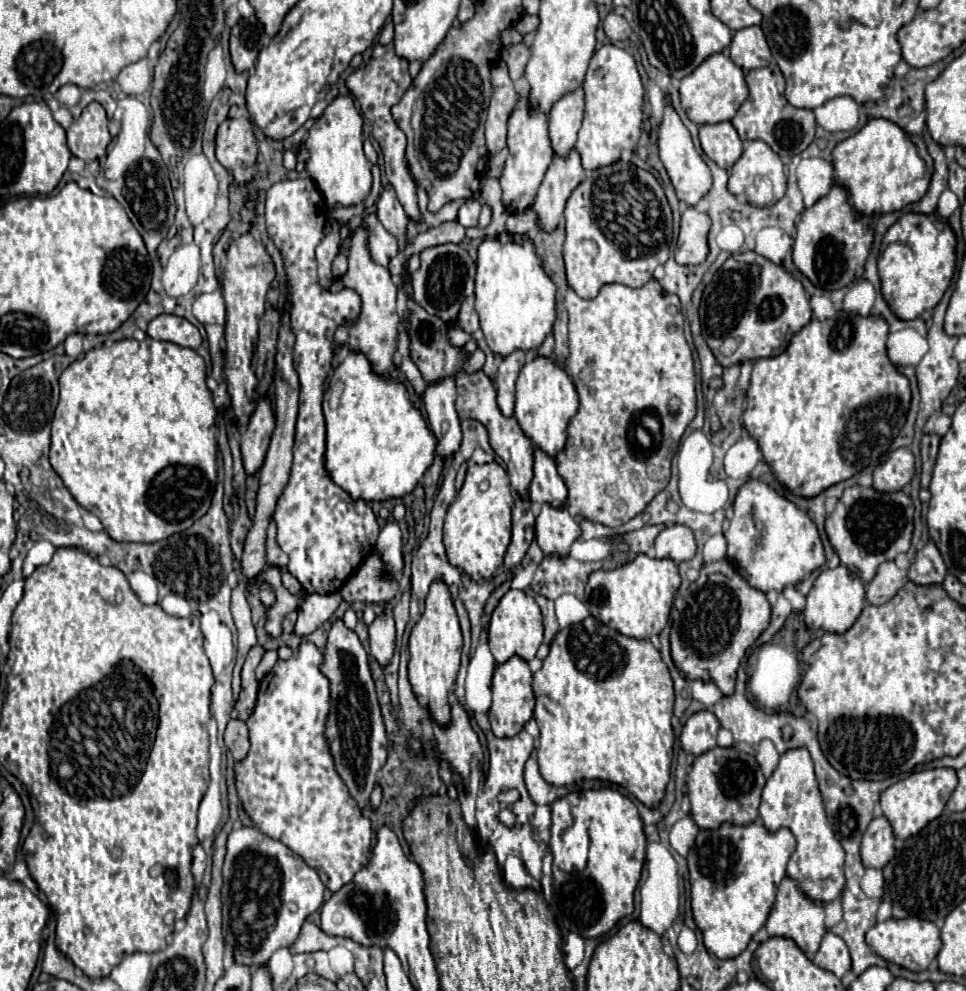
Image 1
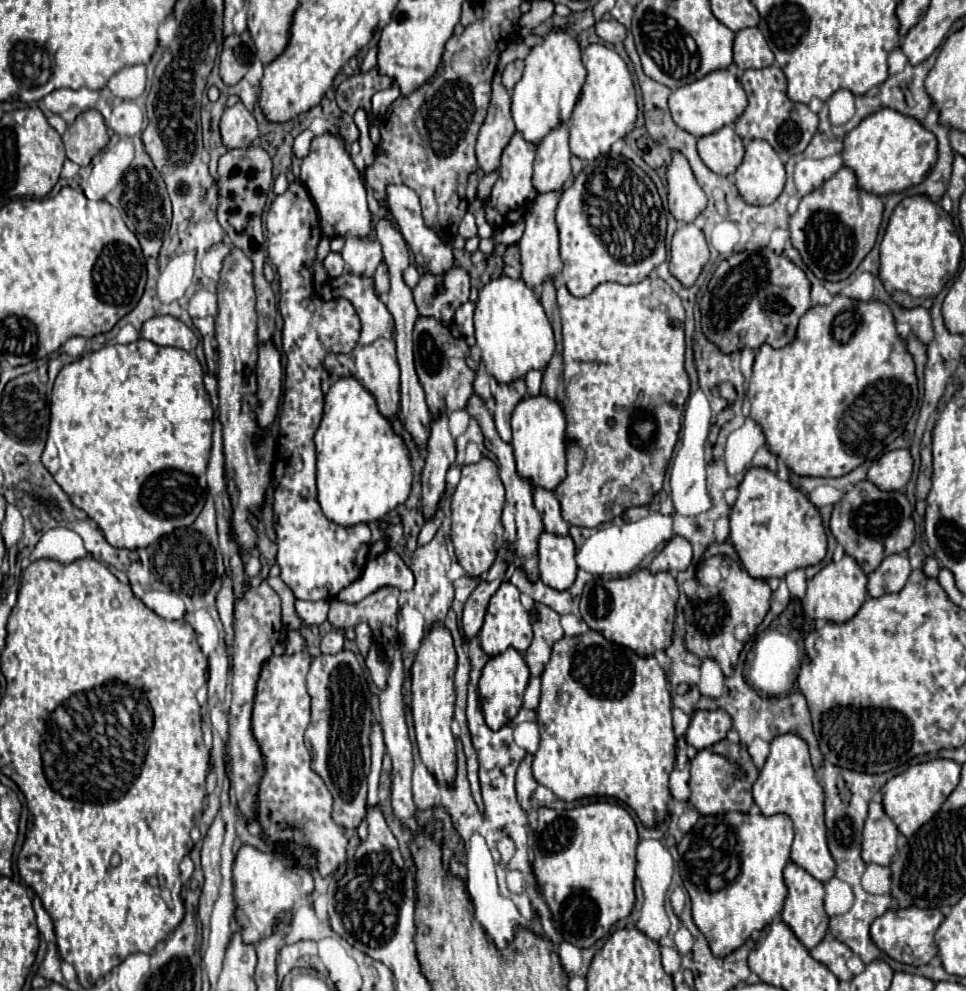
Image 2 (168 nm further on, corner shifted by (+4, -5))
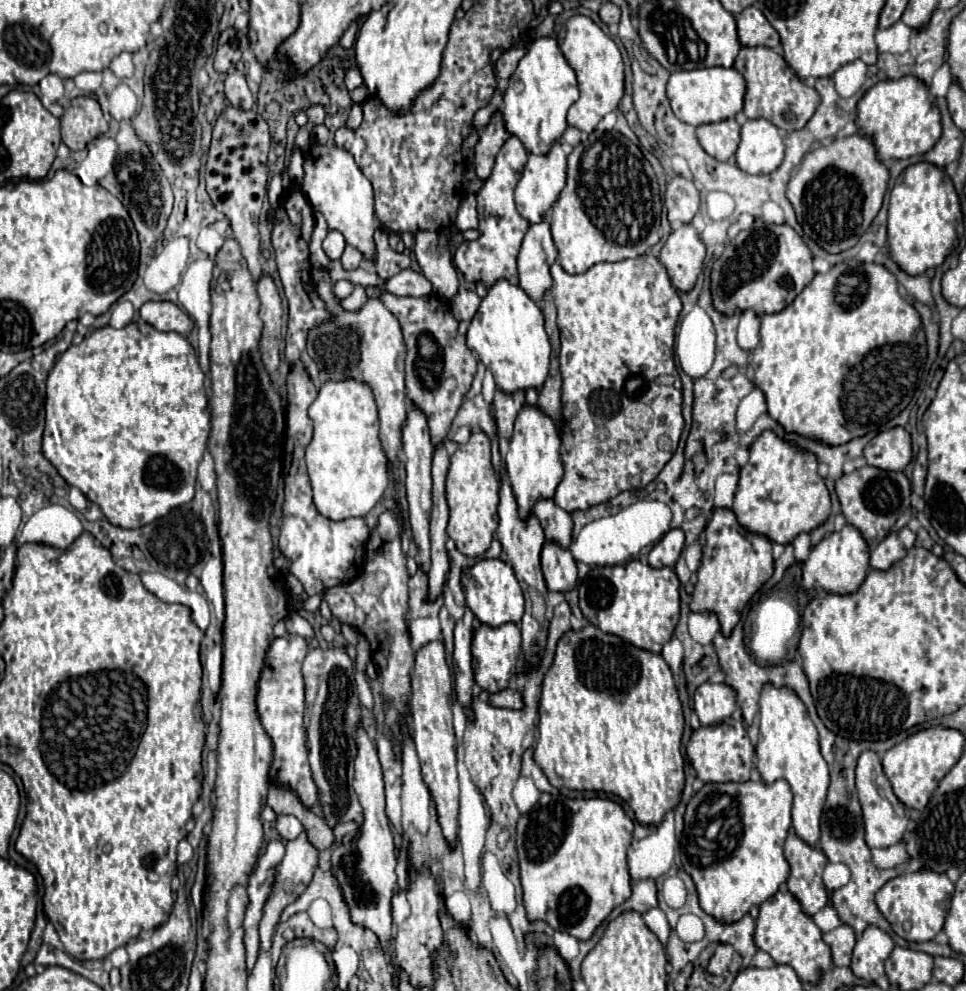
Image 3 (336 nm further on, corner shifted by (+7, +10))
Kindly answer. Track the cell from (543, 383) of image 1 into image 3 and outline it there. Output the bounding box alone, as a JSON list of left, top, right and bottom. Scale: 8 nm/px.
[505,406,563,520]

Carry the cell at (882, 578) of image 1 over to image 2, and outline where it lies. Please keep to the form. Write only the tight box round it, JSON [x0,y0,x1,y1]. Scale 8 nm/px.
[868,555,912,599]

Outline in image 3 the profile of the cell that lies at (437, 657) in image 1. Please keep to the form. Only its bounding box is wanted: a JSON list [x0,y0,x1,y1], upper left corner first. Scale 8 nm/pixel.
[413,642,459,848]

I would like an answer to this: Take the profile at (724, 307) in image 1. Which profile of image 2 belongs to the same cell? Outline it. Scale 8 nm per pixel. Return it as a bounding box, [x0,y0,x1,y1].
[700,249,810,353]

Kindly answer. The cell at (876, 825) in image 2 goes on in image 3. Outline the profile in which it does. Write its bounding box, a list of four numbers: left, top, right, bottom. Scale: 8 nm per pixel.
[855,750,909,848]

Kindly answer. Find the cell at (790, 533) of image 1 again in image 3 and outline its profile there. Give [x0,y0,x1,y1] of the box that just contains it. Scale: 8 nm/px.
[733,430,831,544]

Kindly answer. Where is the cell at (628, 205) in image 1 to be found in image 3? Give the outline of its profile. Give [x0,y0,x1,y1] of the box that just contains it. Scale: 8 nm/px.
[551,130,661,274]

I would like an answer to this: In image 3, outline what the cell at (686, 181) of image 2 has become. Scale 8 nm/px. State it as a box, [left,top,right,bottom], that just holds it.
[665,176,699,224]

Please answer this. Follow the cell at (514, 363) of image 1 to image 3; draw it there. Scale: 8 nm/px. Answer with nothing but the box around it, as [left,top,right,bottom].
[493,390,525,446]

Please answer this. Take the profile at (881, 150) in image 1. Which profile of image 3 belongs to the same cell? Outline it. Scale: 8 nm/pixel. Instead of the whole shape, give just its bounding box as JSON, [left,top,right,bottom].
[857,76,941,162]

